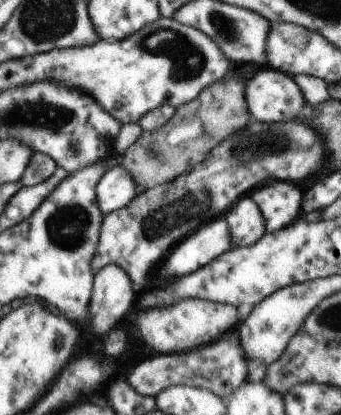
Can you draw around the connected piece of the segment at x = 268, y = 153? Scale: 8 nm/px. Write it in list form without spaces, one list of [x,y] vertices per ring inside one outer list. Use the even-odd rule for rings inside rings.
[[[305,116],[273,123],[252,119],[249,125],[233,133],[233,137],[227,137],[221,145],[213,147],[207,162],[199,162],[189,173],[169,183],[140,190],[127,207],[104,216],[91,269],[96,274],[105,265],[117,263],[125,269],[140,297],[141,291],[145,291],[141,287],[149,283],[149,273],[157,271],[177,241],[188,236],[189,231],[203,227],[203,223],[207,225],[213,215],[217,217],[223,211],[226,213],[231,208],[229,205],[247,195],[249,189],[269,181],[301,181],[311,173],[321,171],[325,165],[325,153],[321,153],[315,133],[303,123],[307,123]]]

